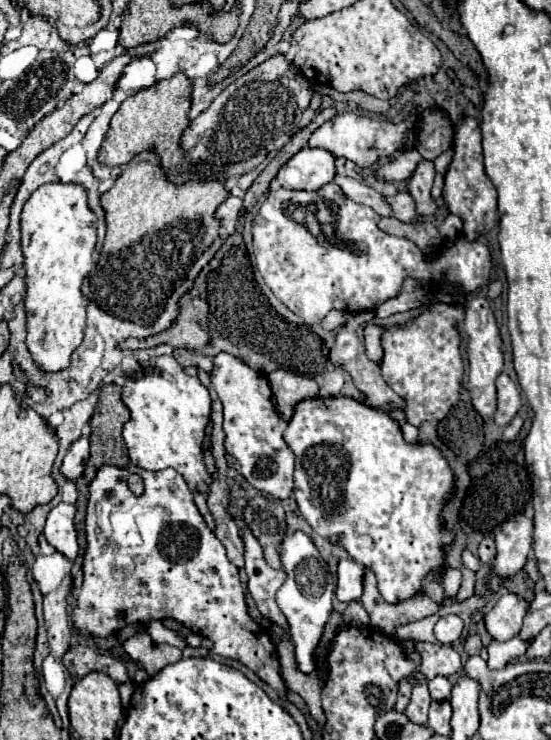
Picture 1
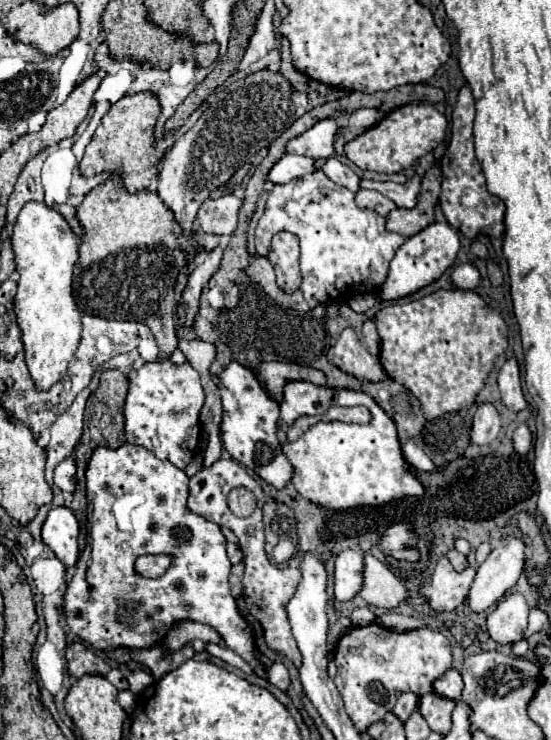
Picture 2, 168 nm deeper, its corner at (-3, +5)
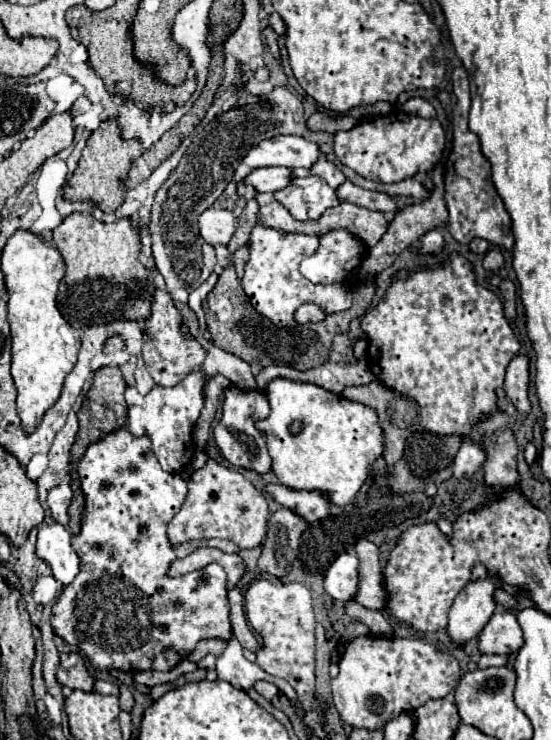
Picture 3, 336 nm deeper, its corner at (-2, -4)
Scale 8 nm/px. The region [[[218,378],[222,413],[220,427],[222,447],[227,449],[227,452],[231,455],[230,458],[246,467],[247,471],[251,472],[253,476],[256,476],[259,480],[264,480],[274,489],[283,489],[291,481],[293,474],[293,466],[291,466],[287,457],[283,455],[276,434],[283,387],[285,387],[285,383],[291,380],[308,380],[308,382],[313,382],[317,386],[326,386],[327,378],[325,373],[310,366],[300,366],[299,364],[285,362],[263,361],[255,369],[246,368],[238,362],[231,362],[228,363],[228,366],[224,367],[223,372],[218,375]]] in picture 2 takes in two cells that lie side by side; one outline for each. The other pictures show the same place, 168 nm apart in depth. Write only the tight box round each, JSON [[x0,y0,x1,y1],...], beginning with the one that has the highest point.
[[254,361,327,403],[218,362,293,489]]

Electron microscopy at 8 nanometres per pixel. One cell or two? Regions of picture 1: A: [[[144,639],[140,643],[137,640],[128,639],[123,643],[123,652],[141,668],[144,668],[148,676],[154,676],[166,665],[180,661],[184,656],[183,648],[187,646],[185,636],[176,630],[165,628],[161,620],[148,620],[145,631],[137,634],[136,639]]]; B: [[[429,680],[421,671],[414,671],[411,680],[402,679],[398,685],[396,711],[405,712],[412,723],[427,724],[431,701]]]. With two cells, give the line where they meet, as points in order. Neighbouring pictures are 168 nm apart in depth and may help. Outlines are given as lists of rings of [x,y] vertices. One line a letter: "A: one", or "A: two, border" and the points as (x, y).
A: two, border (144, 632), (155, 642), (174, 644), (182, 650)
B: two, border (411, 680), (410, 696), (405, 711)

